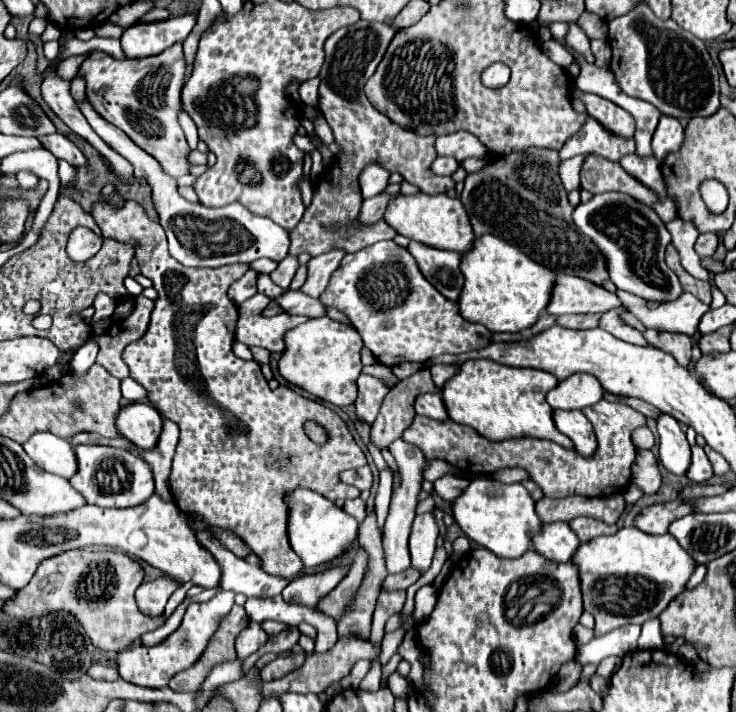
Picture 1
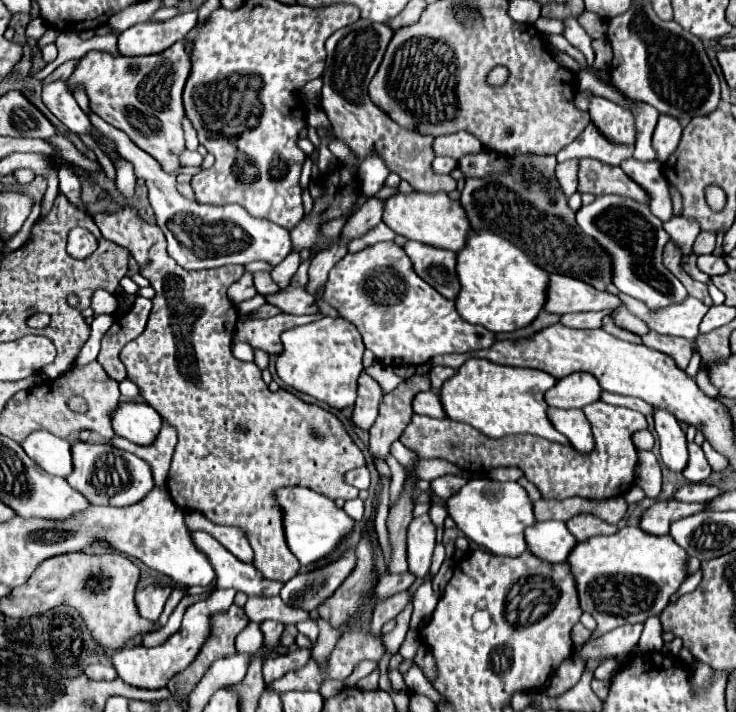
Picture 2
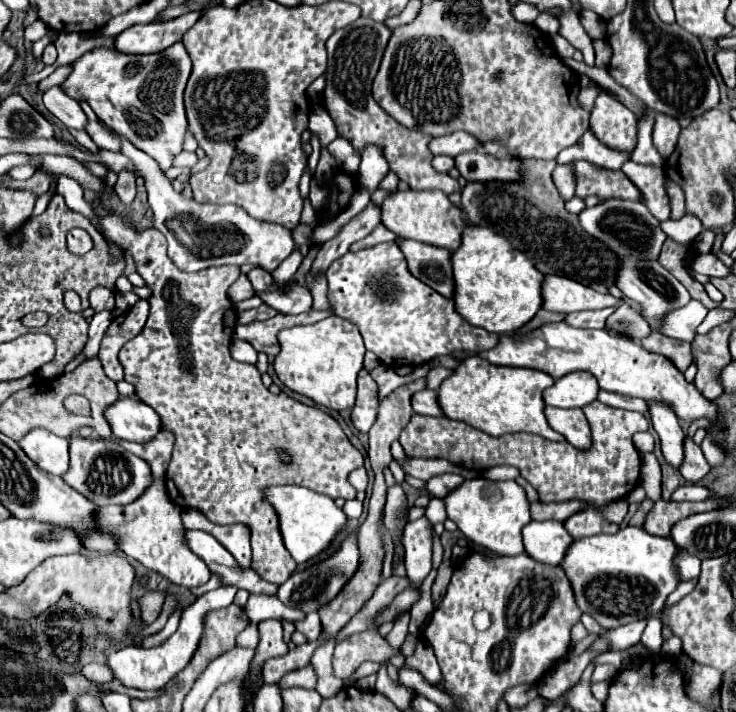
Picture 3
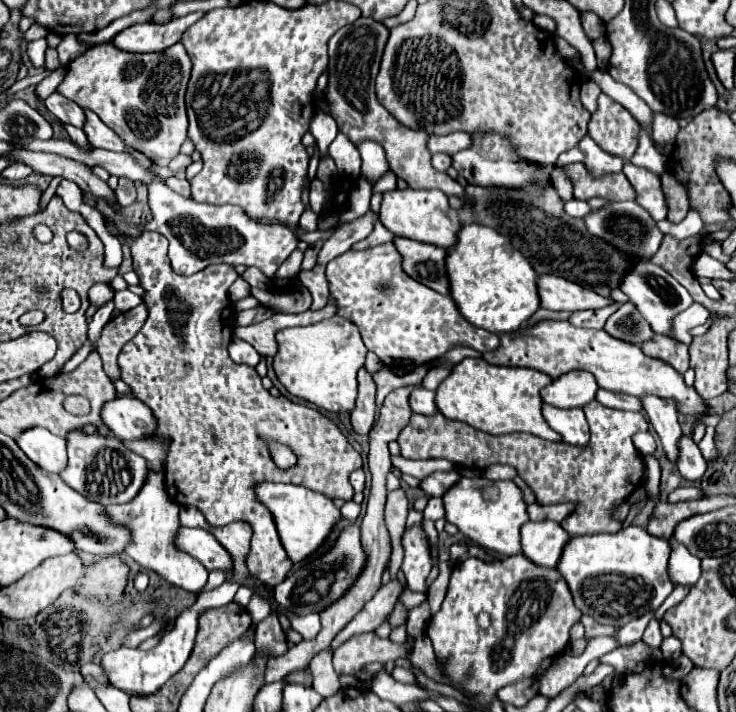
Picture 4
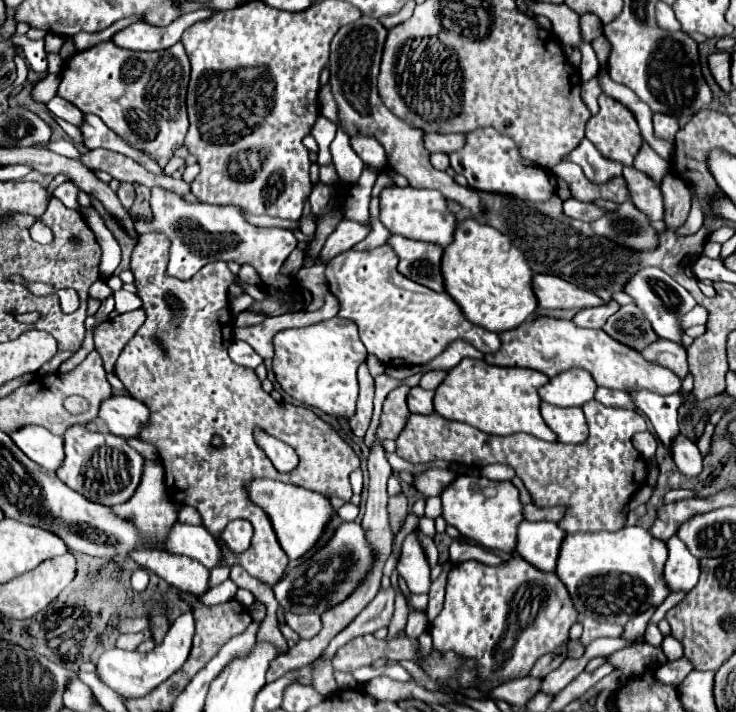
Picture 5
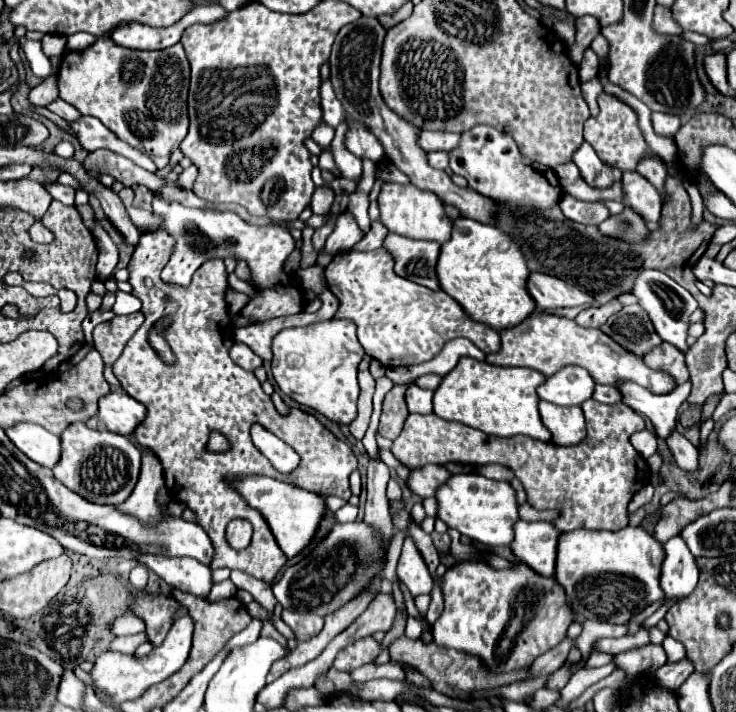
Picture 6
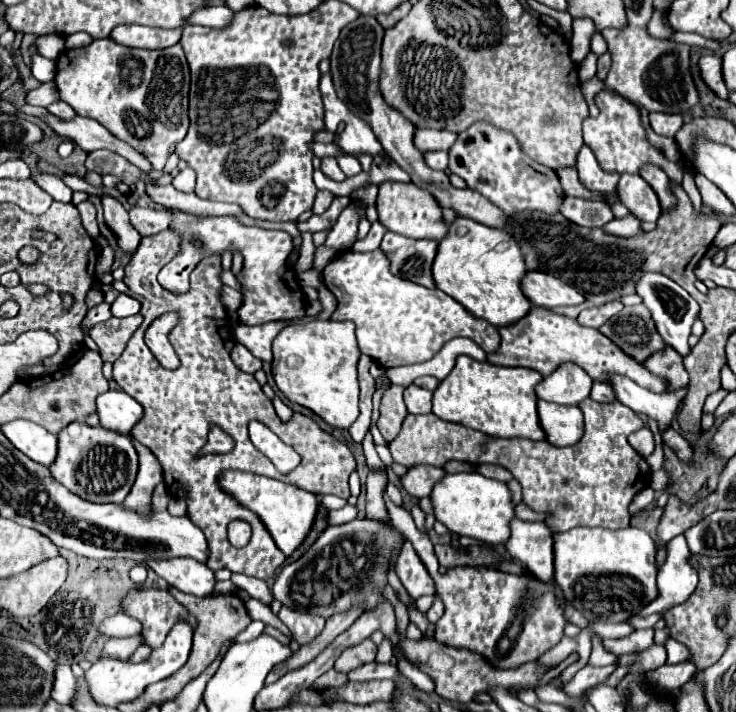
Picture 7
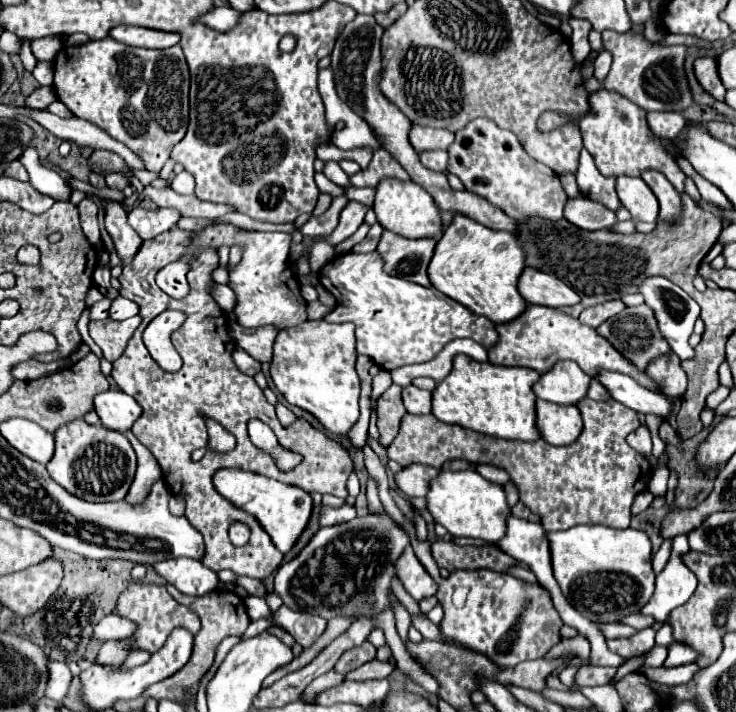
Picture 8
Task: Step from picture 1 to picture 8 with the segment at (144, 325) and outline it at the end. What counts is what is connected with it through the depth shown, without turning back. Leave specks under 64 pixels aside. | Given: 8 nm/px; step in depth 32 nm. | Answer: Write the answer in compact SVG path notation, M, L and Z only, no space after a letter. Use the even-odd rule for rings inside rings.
M132 316L128 320L116 322L116 320L92 320L88 324L92 340L100 346L106 360L114 362L122 356L128 340L132 338L134 330L140 324L140 316Z

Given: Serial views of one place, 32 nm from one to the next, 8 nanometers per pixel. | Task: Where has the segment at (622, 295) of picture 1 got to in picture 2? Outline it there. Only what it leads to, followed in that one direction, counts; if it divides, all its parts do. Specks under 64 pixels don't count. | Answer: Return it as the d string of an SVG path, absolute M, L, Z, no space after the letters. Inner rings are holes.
M620 294L620 300L624 306L628 306L638 318L642 318L652 330L660 332L660 334L668 334L668 336L678 336L678 338L686 338L686 340L694 340L698 336L698 326L704 318L704 314L708 312L708 308L688 296L686 304L682 302L680 306L670 306L670 308L664 308L662 312L658 314L648 314L646 306L642 306L642 302L626 296L626 294Z

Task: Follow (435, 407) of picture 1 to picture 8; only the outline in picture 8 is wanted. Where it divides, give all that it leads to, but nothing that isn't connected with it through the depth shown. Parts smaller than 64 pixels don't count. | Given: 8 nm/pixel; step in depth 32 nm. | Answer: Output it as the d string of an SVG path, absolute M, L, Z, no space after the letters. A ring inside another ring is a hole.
M406 386L402 390L402 402L404 402L404 408L410 412L410 414L430 414L430 398L432 394L428 390L420 390L416 386Z

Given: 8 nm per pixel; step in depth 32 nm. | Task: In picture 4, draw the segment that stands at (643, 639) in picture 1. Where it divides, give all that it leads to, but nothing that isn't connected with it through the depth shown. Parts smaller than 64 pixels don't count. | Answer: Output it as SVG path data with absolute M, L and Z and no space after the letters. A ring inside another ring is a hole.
M650 620L650 624L648 624L642 640L644 640L648 646L652 646L652 648L660 648L660 644L662 644L662 634L660 634L660 624L658 624L658 620Z

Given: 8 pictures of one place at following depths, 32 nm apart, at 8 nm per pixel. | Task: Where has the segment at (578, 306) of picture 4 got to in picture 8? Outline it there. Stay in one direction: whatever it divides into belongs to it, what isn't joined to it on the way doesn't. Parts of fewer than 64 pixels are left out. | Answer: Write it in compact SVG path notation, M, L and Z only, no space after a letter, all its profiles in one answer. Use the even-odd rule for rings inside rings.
M526 266L518 280L518 292L524 296L528 304L540 304L540 306L572 306L580 302L580 296L568 288L562 280L556 280L556 276L546 274L538 268Z

